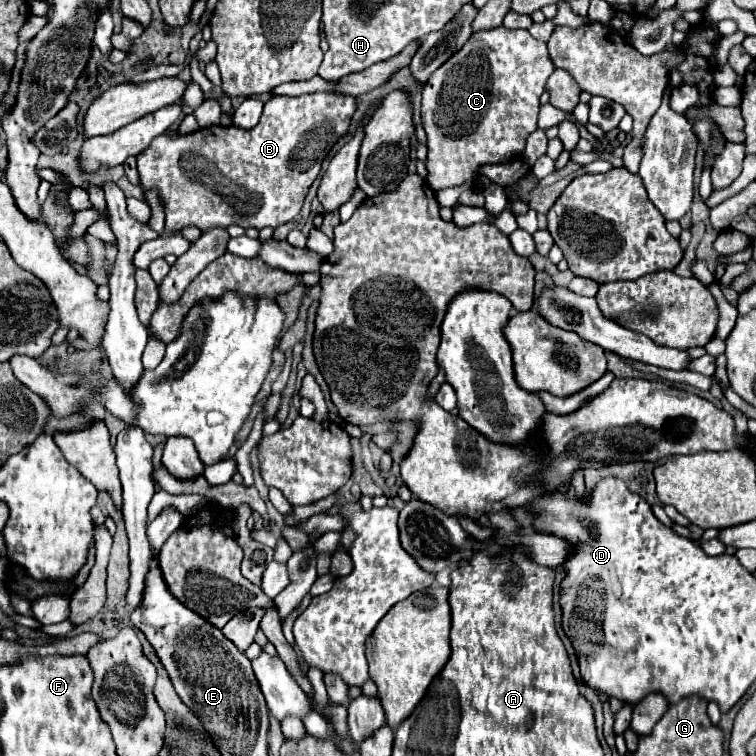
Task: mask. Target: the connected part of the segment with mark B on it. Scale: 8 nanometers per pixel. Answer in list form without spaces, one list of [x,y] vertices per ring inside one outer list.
[[[306,94],[306,96],[298,96],[298,98],[292,98],[292,96],[272,96],[266,104],[264,104],[264,112],[262,112],[262,118],[260,122],[250,128],[250,130],[244,130],[244,128],[238,128],[238,126],[210,126],[210,128],[202,128],[194,134],[188,134],[188,136],[182,136],[182,134],[174,134],[174,136],[168,136],[168,134],[160,134],[158,138],[154,138],[154,142],[150,142],[150,146],[140,152],[136,156],[136,164],[138,164],[138,172],[140,172],[140,186],[142,190],[152,190],[152,188],[158,188],[162,192],[162,198],[166,202],[166,224],[164,224],[164,234],[174,234],[174,232],[180,232],[184,226],[198,226],[200,230],[208,230],[212,226],[230,226],[230,224],[238,224],[242,228],[264,228],[264,226],[280,226],[280,224],[286,224],[290,220],[294,220],[302,208],[302,202],[308,194],[308,188],[312,186],[312,182],[318,178],[320,174],[320,168],[322,168],[322,162],[324,158],[328,156],[328,152],[332,150],[332,146],[344,136],[348,134],[350,130],[350,120],[356,112],[356,98],[350,96],[350,94]]]

